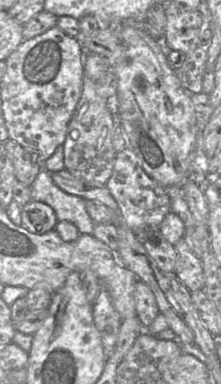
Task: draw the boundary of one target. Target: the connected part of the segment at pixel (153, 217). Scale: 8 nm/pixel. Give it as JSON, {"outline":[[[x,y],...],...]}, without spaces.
{"outline":[[[125,148],[116,154],[113,172],[106,183],[106,188],[118,205],[118,224],[121,222],[133,232],[159,226],[171,211],[168,189],[143,170],[138,157],[130,148]]]}

